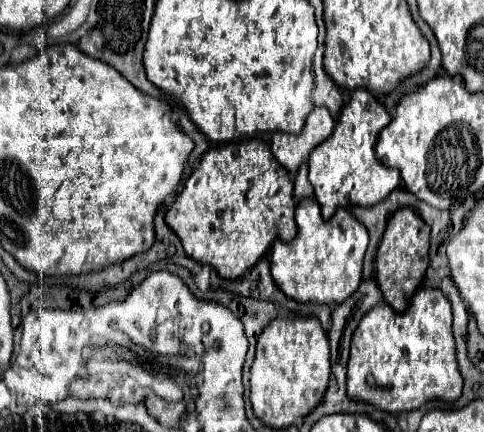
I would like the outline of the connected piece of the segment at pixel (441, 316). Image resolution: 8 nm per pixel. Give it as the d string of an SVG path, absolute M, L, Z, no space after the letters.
M419 288L411 300L411 306L403 314L393 312L389 304L379 304L371 308L353 334L347 366L347 396L353 400L369 402L389 414L417 410L429 400L455 402L461 396L463 378L457 368L451 320L451 304L437 288Z

